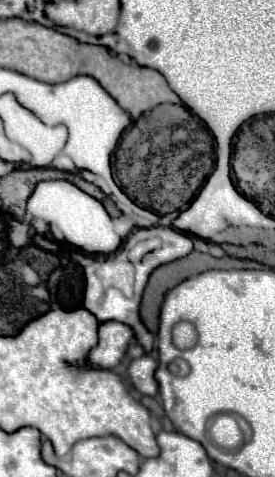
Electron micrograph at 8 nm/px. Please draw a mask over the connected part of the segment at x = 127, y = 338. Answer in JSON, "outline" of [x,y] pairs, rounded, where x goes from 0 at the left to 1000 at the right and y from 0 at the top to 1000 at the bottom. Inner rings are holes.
{"outline":[[[375,675],[360,683],[360,721],[324,738],[331,763],[360,771],[418,771],[455,746],[491,696],[440,675]]]}

